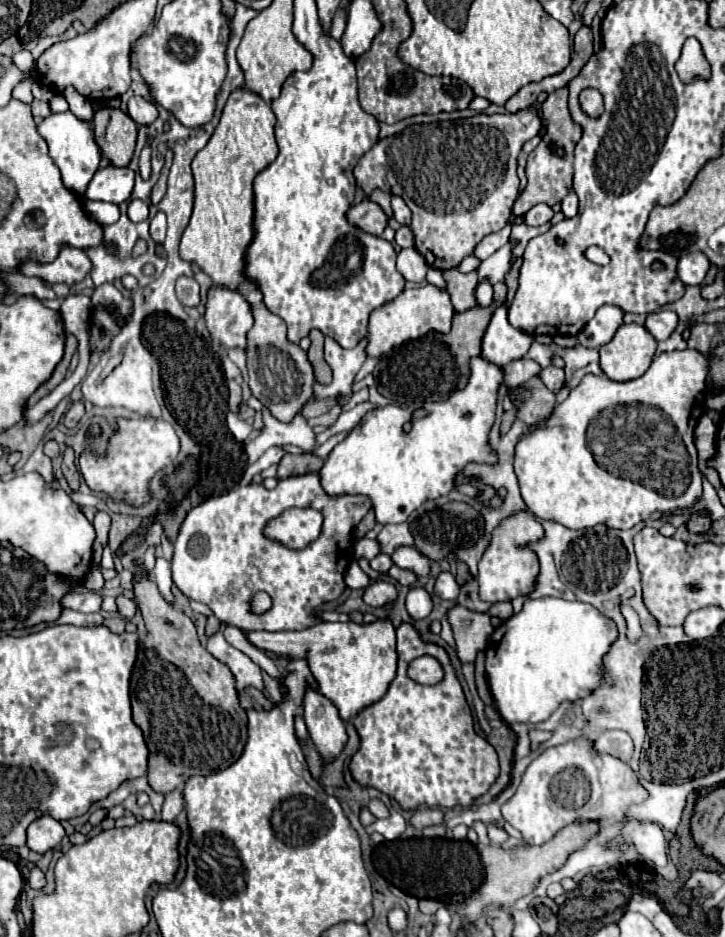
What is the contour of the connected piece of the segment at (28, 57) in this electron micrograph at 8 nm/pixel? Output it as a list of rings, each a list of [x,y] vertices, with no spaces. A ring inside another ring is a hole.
[[[21,50],[13,56],[13,62],[22,71],[29,72],[35,66],[35,60],[28,50]]]

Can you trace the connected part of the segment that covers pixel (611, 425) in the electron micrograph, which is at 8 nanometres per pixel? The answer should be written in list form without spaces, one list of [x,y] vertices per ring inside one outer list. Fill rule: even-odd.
[[[683,349],[683,351],[671,351],[671,353],[661,353],[653,359],[651,367],[645,371],[645,375],[631,379],[631,381],[611,381],[607,377],[595,377],[595,375],[585,375],[583,381],[571,389],[569,397],[555,407],[553,415],[545,421],[543,429],[531,431],[527,437],[523,437],[517,443],[515,449],[515,475],[519,479],[521,487],[521,497],[527,503],[527,507],[541,519],[553,519],[569,529],[587,529],[595,527],[599,523],[611,527],[611,529],[631,529],[639,521],[647,519],[661,519],[667,515],[683,515],[685,509],[693,507],[697,499],[701,499],[701,473],[697,469],[697,449],[693,443],[693,429],[703,415],[703,399],[705,399],[705,381],[709,373],[709,361],[703,353],[697,349]]]

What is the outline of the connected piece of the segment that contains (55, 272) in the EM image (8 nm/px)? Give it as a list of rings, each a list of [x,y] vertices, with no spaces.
[[[63,247],[59,257],[49,263],[23,263],[19,271],[27,277],[41,277],[47,283],[65,283],[65,285],[77,285],[81,283],[93,269],[93,263],[89,261],[87,253],[83,249],[73,249],[73,247]]]

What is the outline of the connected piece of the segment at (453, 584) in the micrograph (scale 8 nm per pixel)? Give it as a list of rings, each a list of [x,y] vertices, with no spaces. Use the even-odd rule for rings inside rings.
[[[441,573],[435,583],[435,595],[441,599],[457,599],[459,595],[459,585],[451,573]]]

